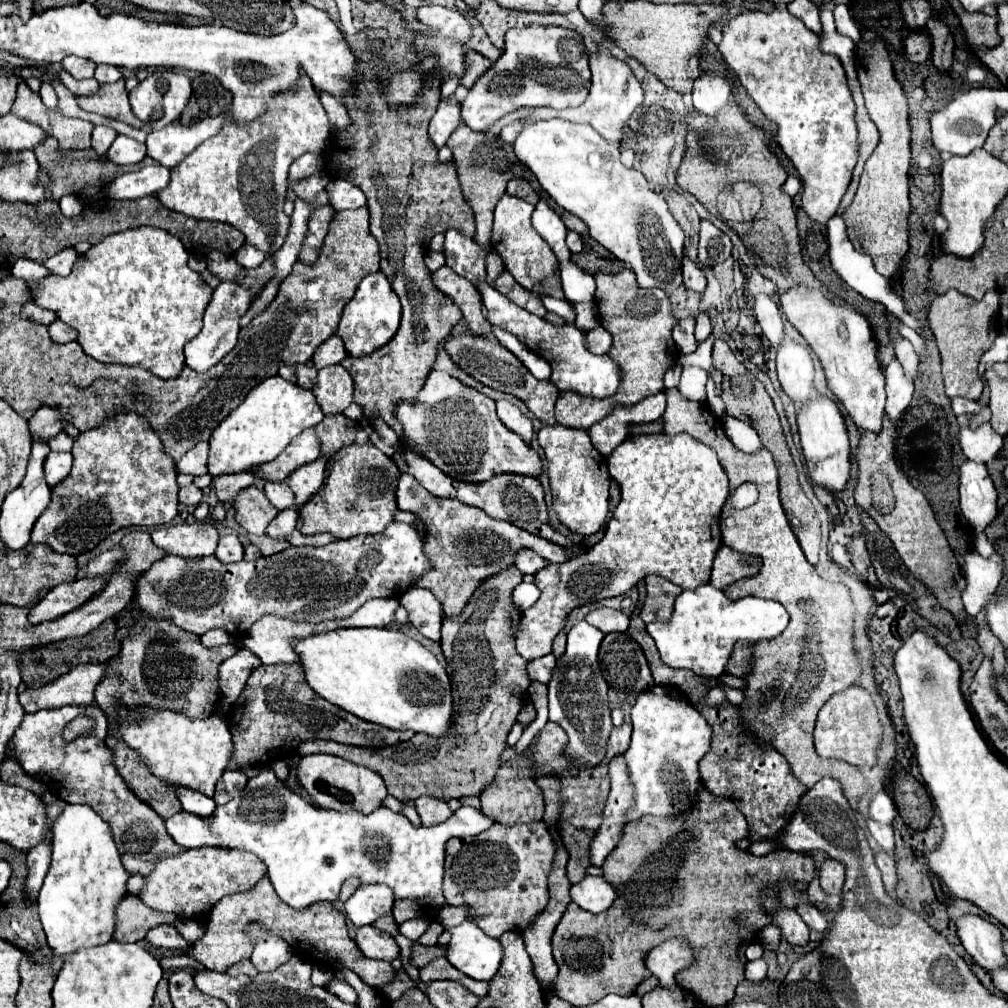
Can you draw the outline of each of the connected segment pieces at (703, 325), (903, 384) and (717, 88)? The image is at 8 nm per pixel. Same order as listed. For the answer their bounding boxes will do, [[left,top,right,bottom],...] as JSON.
[[696,312,712,342],[884,358,914,422],[692,72,730,116]]

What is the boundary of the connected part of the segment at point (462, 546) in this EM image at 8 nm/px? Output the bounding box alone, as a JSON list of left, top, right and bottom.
[396,474,566,618]

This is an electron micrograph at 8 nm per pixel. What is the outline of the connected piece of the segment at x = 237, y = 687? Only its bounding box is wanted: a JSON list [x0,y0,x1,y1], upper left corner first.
[220,648,260,704]

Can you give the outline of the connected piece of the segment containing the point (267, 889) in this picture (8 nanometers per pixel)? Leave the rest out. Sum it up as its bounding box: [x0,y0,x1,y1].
[188,876,396,990]

